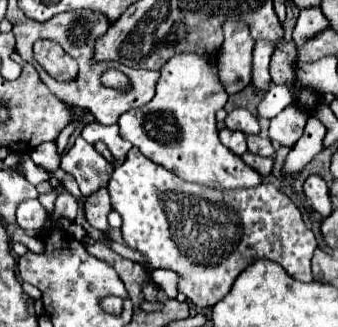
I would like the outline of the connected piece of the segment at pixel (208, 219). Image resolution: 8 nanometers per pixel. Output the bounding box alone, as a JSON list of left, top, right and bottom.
[107,147,317,307]

